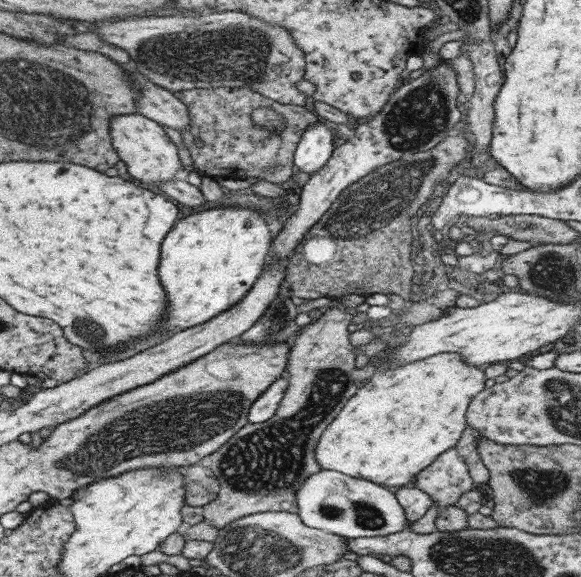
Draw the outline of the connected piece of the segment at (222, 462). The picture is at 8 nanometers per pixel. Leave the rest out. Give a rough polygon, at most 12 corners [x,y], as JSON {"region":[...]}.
{"region":[[348,308],[304,326],[280,409],[210,455],[203,519],[299,514],[359,393]]}

